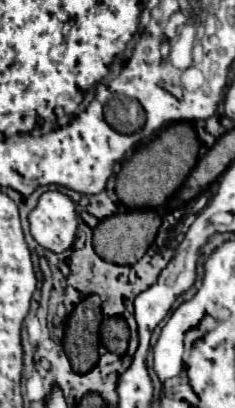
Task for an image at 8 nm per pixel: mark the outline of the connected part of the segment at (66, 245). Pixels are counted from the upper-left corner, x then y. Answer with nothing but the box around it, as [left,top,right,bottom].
[30,191,78,253]

